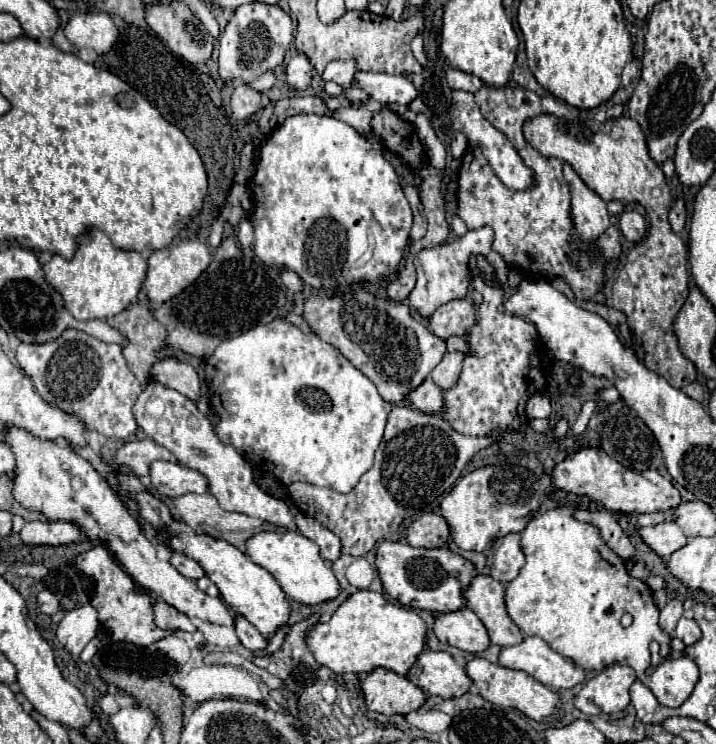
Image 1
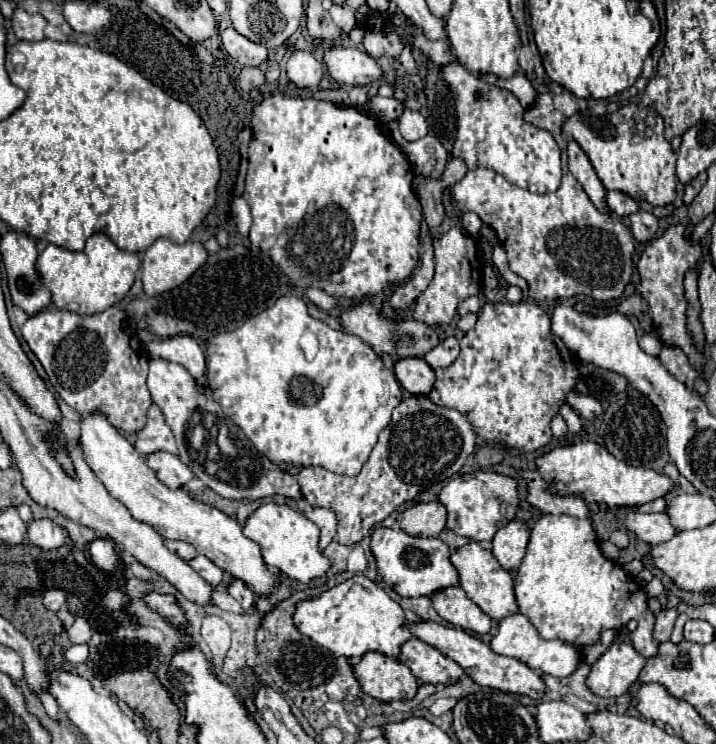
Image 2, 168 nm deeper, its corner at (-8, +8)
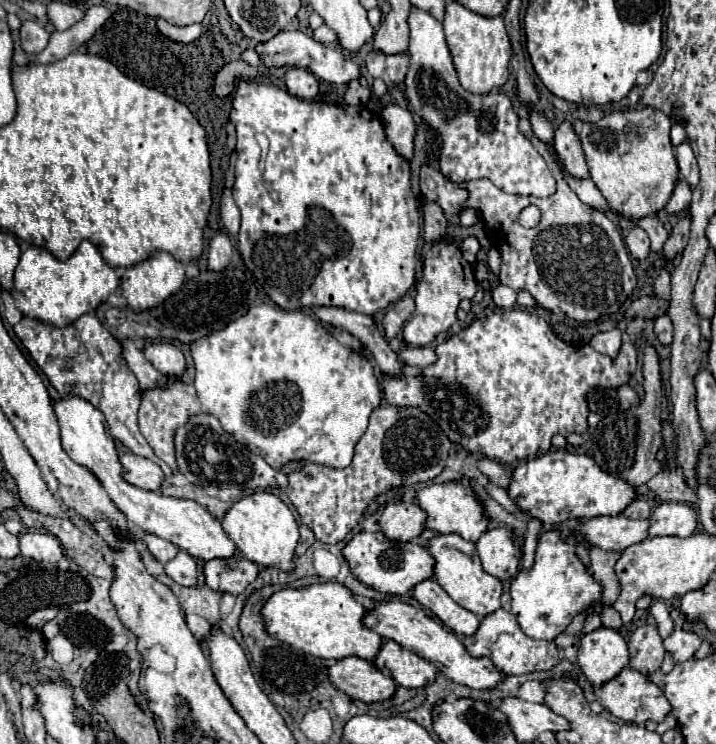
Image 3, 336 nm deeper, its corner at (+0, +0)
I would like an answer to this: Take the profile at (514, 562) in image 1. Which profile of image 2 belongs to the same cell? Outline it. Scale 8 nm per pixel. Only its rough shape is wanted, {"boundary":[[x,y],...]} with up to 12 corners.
{"boundary":[[520,520],[498,528],[492,554],[504,570],[516,572],[530,530]]}

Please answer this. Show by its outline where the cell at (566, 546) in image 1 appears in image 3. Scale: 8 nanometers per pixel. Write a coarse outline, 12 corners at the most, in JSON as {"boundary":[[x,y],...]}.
{"boundary":[[560,530],[510,584],[512,614],[556,640],[602,586]]}

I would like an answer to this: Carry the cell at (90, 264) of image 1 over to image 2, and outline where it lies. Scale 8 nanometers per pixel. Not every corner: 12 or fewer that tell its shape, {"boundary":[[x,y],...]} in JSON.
{"boundary":[[106,234],[36,260],[52,308],[94,314],[132,288],[140,260]]}

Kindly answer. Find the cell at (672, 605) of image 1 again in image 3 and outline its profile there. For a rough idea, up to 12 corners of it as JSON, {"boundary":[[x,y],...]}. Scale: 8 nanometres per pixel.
{"boundary":[[656,624],[630,636],[630,668],[658,670],[666,652]]}

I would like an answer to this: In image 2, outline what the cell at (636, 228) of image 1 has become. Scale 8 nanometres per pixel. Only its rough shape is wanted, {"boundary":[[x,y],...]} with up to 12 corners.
{"boundary":[[650,212],[630,216],[630,230],[638,242],[650,242],[658,220]]}

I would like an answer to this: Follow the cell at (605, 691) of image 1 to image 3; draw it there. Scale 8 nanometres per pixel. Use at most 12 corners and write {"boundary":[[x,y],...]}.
{"boundary":[[604,626],[580,640],[578,666],[594,688],[630,666],[622,634]]}

